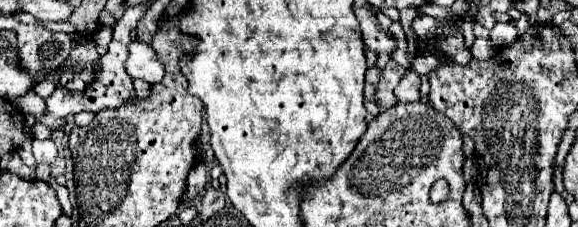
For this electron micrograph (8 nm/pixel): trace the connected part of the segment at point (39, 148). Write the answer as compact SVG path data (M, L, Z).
M33 139L33 155L35 155L35 161L37 163L47 163L51 165L55 159L57 159L57 145L53 139L47 139L47 141L39 141L39 139Z

